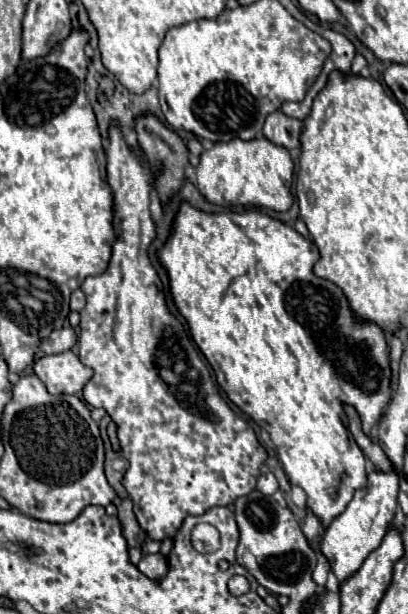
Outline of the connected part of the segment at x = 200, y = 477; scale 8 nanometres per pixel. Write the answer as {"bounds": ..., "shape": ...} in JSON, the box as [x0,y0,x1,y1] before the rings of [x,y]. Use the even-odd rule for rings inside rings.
{"bounds":[78,121,266,541],"shape":[[[110,121],[110,127],[108,127],[108,145],[106,145],[106,161],[108,161],[108,183],[110,183],[110,187],[114,191],[114,231],[116,231],[116,243],[112,247],[112,259],[110,259],[106,271],[102,275],[96,275],[96,277],[86,277],[84,283],[80,285],[80,289],[86,295],[86,307],[80,311],[82,321],[80,321],[78,347],[80,347],[80,361],[86,367],[94,369],[94,377],[84,387],[84,401],[88,405],[92,405],[92,407],[104,407],[108,411],[108,415],[112,417],[112,421],[118,425],[118,439],[120,439],[120,445],[122,445],[122,455],[130,463],[130,467],[128,467],[128,471],[124,475],[124,487],[126,487],[126,491],[130,493],[130,497],[134,501],[134,513],[138,517],[140,527],[148,533],[150,539],[162,541],[162,539],[168,539],[168,537],[176,535],[176,531],[182,525],[182,521],[184,521],[186,515],[202,515],[202,513],[206,513],[212,507],[234,503],[234,499],[242,497],[244,493],[254,491],[256,489],[256,481],[260,477],[260,465],[262,465],[262,461],[266,461],[266,451],[258,443],[254,429],[240,415],[236,415],[236,411],[230,409],[230,405],[226,403],[226,399],[220,395],[218,387],[214,385],[214,381],[210,377],[208,367],[200,361],[196,345],[194,345],[192,337],[188,335],[186,327],[168,309],[166,295],[160,289],[160,277],[158,277],[158,273],[156,273],[156,269],[154,269],[154,265],[152,265],[152,261],[148,257],[148,247],[156,239],[156,225],[154,225],[152,215],[150,215],[150,191],[152,191],[154,173],[148,167],[142,165],[142,159],[144,159],[142,155],[144,153],[142,153],[140,147],[132,149],[126,143],[118,121]]]}

